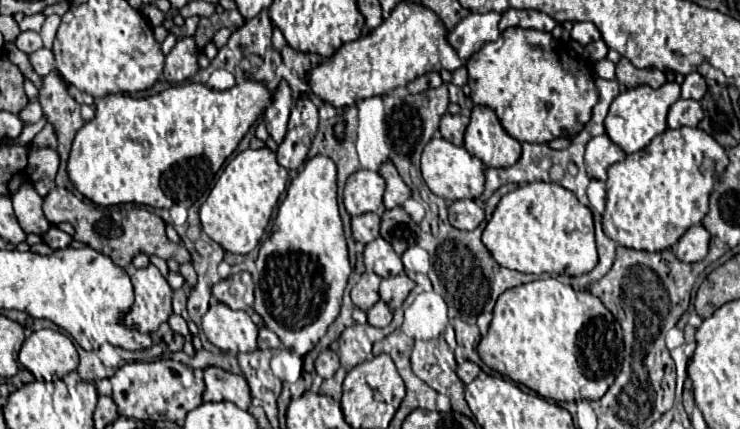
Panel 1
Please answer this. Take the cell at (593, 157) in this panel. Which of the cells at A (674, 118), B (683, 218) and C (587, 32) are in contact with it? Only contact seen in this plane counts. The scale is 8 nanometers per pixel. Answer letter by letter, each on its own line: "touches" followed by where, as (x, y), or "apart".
A: apart
B: touches (611, 165)
C: apart

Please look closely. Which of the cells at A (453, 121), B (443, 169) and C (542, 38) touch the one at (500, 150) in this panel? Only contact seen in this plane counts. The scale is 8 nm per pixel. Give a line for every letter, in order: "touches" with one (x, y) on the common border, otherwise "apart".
A: touches (465, 129)
B: touches (474, 156)
C: touches (499, 121)

